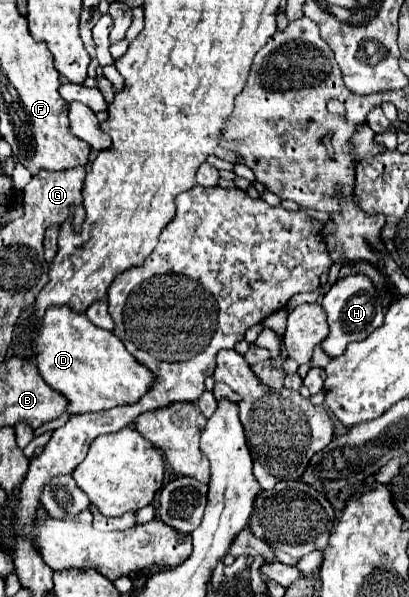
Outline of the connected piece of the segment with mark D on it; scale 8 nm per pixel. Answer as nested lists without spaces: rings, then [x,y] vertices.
[[[48,307],[46,309],[46,315],[38,323],[38,327],[34,329],[32,347],[36,351],[36,359],[38,359],[36,367],[38,367],[40,377],[56,393],[60,393],[62,397],[68,399],[66,412],[58,419],[35,429],[34,437],[61,427],[70,415],[82,414],[86,411],[104,411],[104,409],[112,409],[116,405],[136,403],[136,399],[140,399],[140,395],[144,395],[144,391],[148,391],[148,387],[154,383],[154,375],[148,369],[144,369],[140,363],[136,363],[136,359],[132,359],[132,355],[128,353],[124,343],[112,331],[104,331],[104,329],[88,323],[88,317],[84,313],[74,313],[68,307]]]

